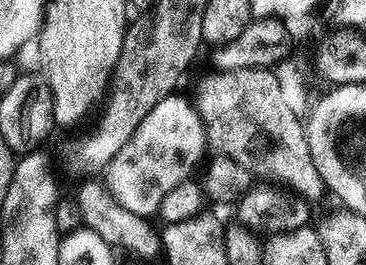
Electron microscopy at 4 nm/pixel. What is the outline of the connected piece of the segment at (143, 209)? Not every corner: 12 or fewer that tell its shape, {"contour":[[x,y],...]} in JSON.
{"contour":[[180,93],[108,162],[122,209],[155,216],[205,158],[206,124]]}

